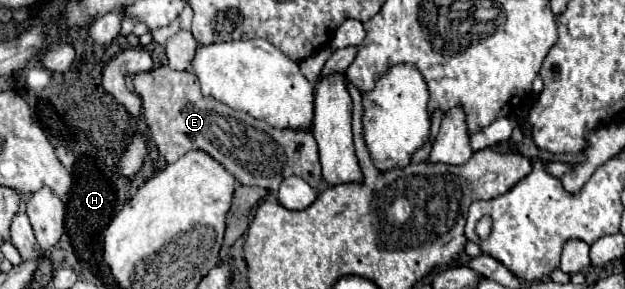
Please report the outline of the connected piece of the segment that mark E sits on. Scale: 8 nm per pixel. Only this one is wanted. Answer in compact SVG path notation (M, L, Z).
M161 65L135 75L133 83L135 93L143 101L143 117L149 125L151 139L167 163L177 161L191 149L199 149L219 161L241 185L277 191L279 183L291 175L305 179L311 187L321 183L319 153L311 129L275 129L243 111L233 111L225 103L205 97L191 71L173 71Z

